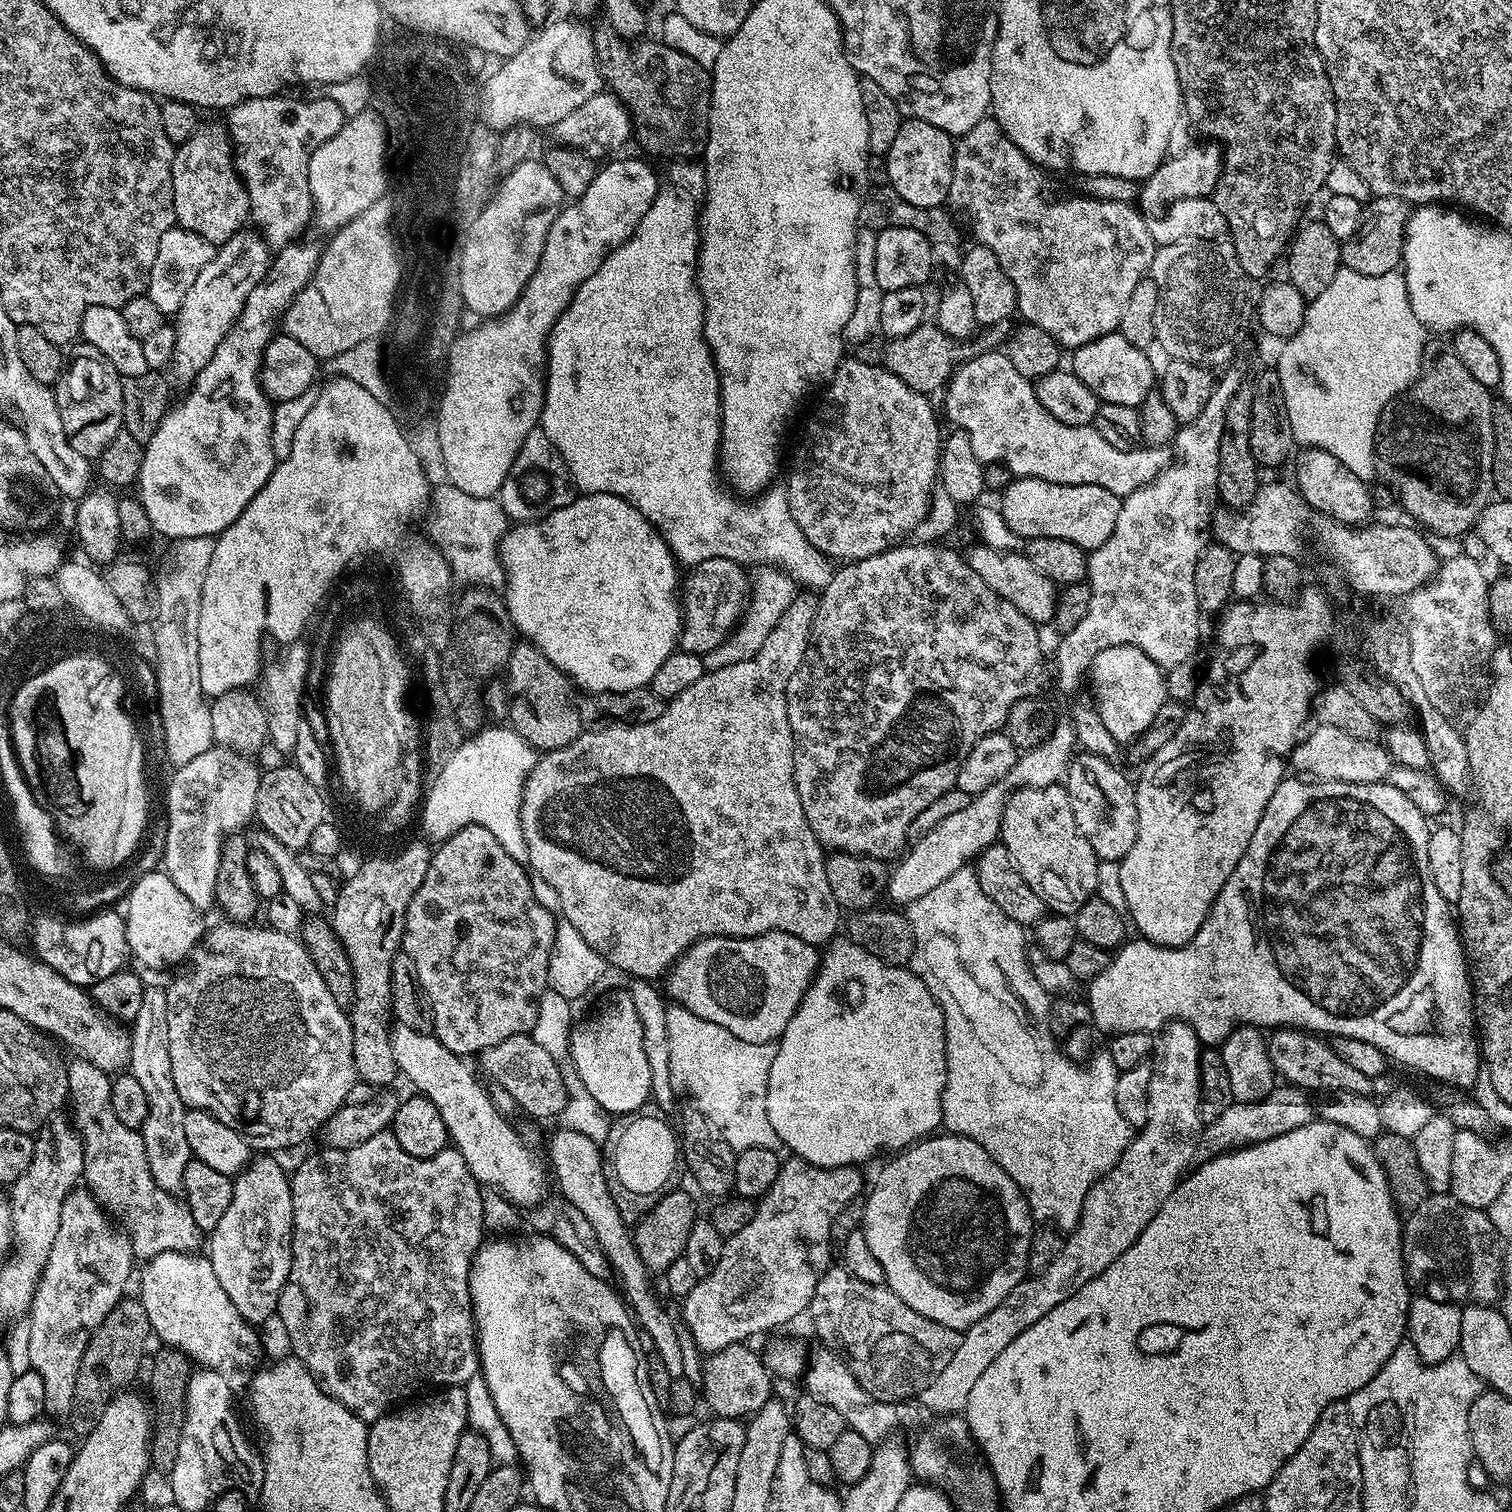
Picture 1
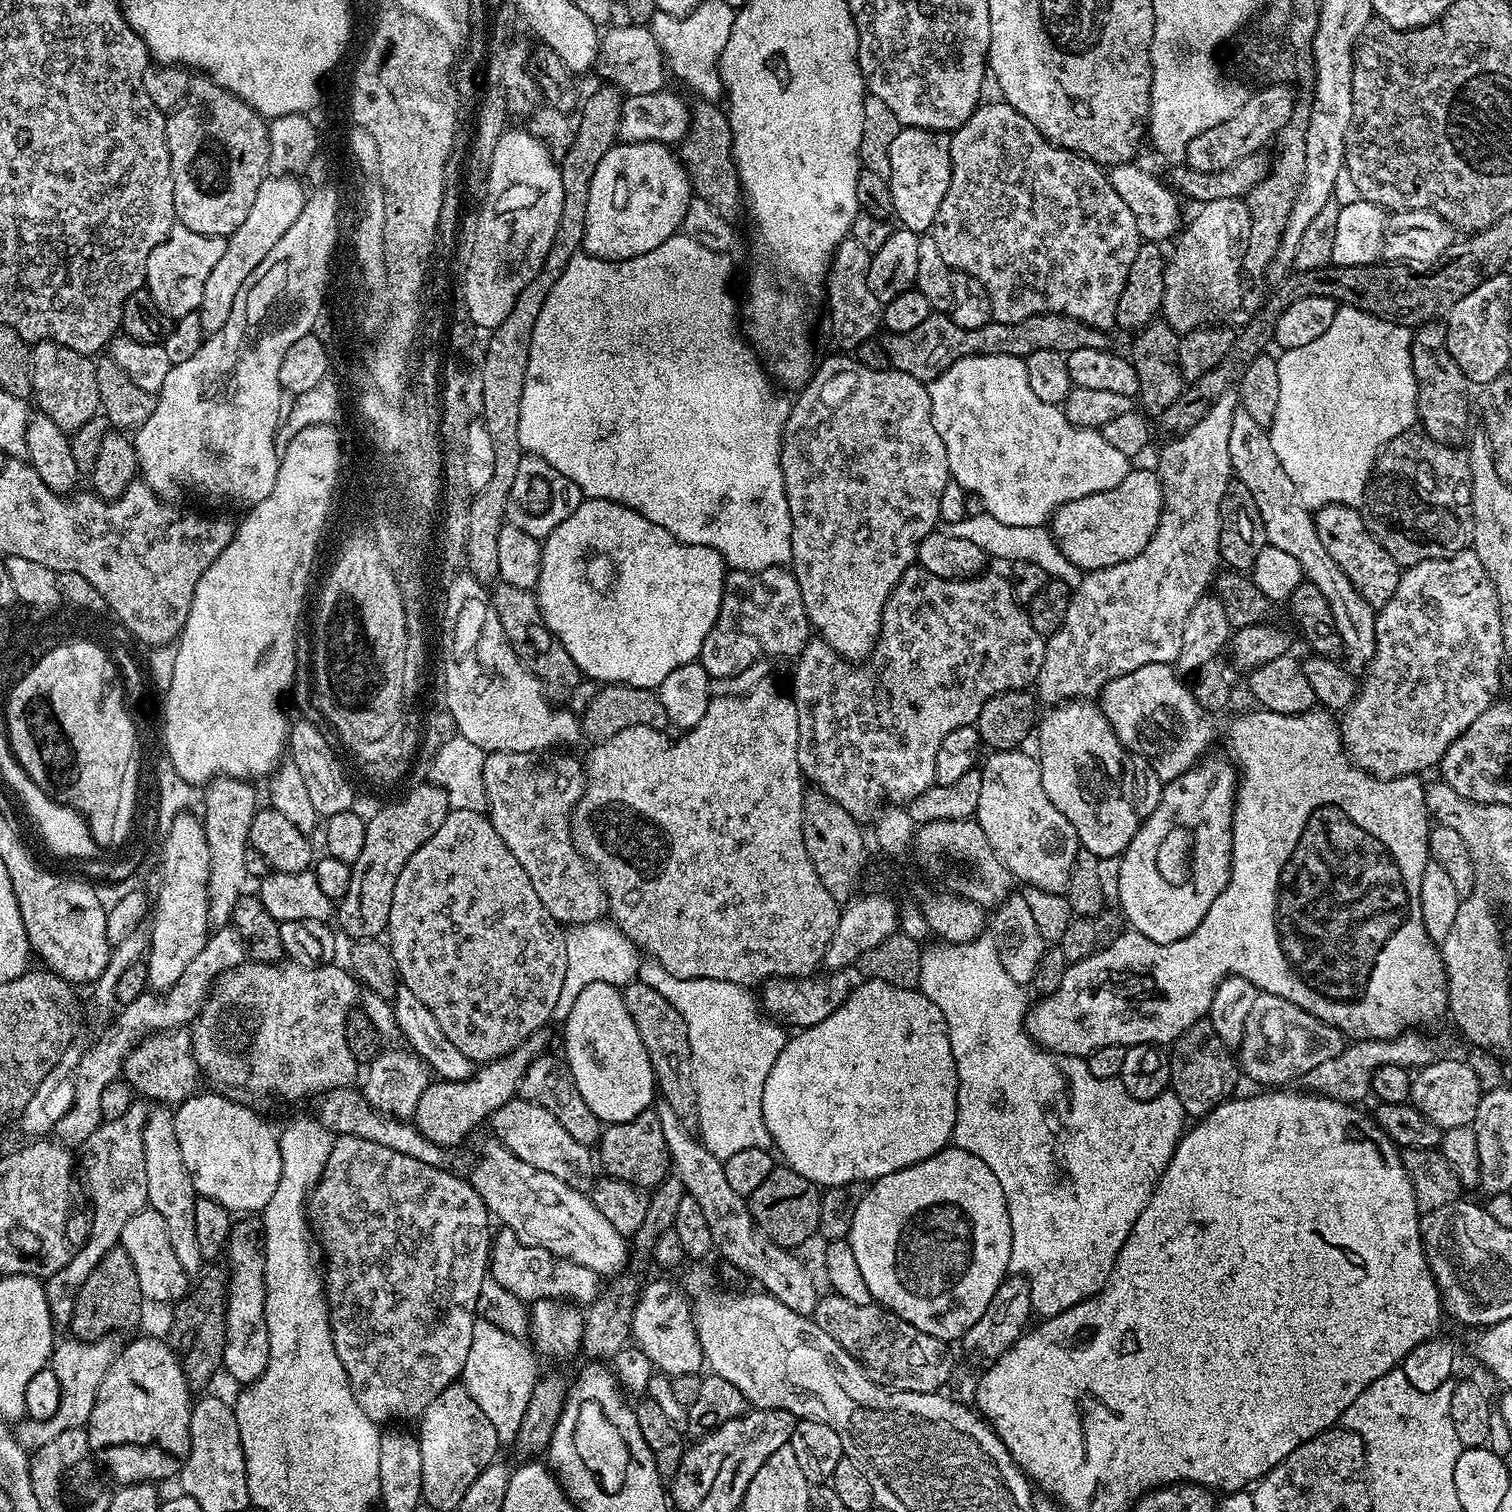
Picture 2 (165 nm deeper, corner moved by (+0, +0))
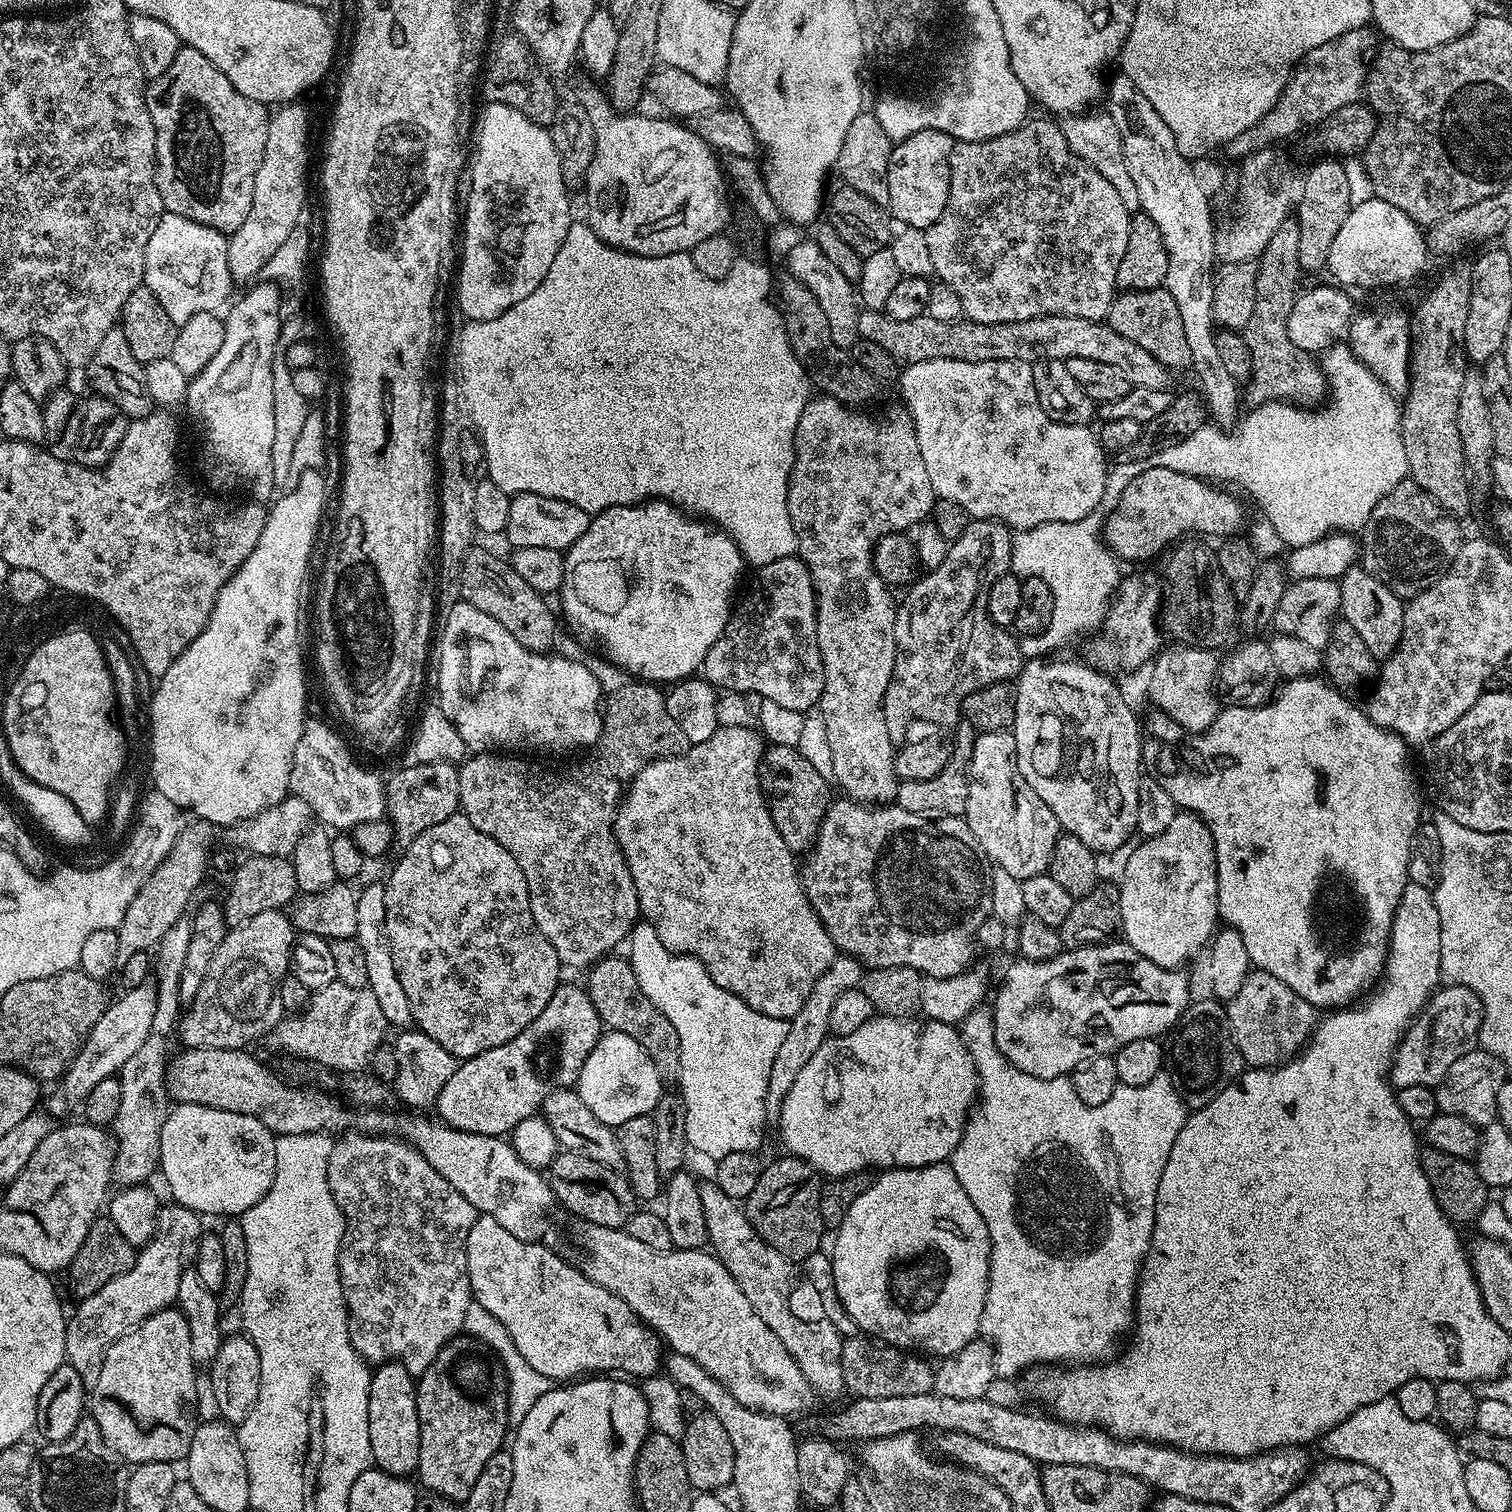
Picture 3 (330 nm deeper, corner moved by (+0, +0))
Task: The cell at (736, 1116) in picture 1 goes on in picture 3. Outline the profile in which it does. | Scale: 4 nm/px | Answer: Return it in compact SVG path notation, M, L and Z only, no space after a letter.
M638 922L630 933L627 945L627 960L632 963L634 974L638 978L638 986L642 986L642 994L674 1022L674 1030L678 1030L680 1043L680 1079L679 1095L684 1098L686 1110L686 1138L689 1149L709 1156L712 1162L726 1158L726 1154L739 1152L756 1152L764 1140L764 1119L770 1116L768 1110L768 1083L770 1070L774 1066L774 1054L778 1054L778 1046L786 1038L787 1020L770 1018L750 1006L742 998L722 990L710 978L704 964L692 956L678 956L675 952L662 946L662 938L654 934L654 926L647 922Z

